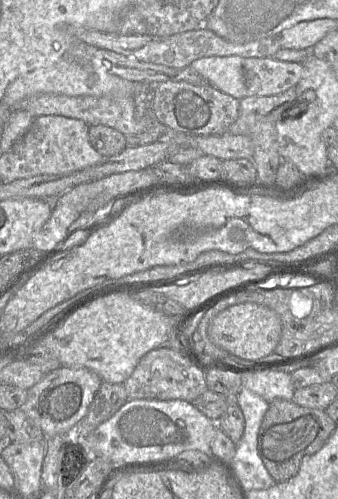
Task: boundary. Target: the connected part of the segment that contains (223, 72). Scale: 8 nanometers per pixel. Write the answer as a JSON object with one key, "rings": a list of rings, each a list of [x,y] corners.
{"rings":[[[209,56],[193,61],[190,66],[209,85],[241,100],[247,95],[243,61],[239,56]]]}

